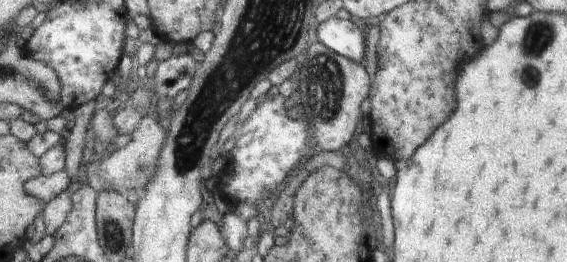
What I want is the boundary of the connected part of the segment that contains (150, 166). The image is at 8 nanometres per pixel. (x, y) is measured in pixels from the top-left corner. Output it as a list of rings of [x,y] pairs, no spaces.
[[[148,114],[142,117],[140,124],[132,132],[130,143],[126,147],[117,147],[118,149],[108,159],[99,161],[97,172],[104,188],[110,188],[116,192],[134,188],[139,193],[142,192],[145,184],[149,183],[157,172],[157,160],[166,139],[167,125],[158,123]]]

